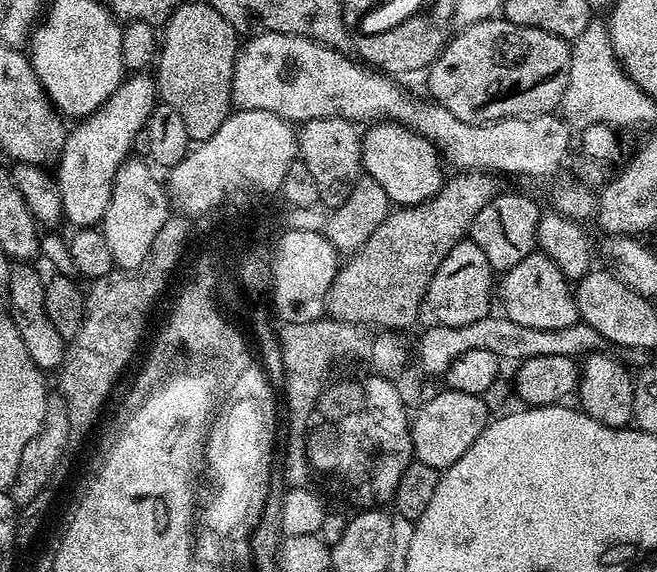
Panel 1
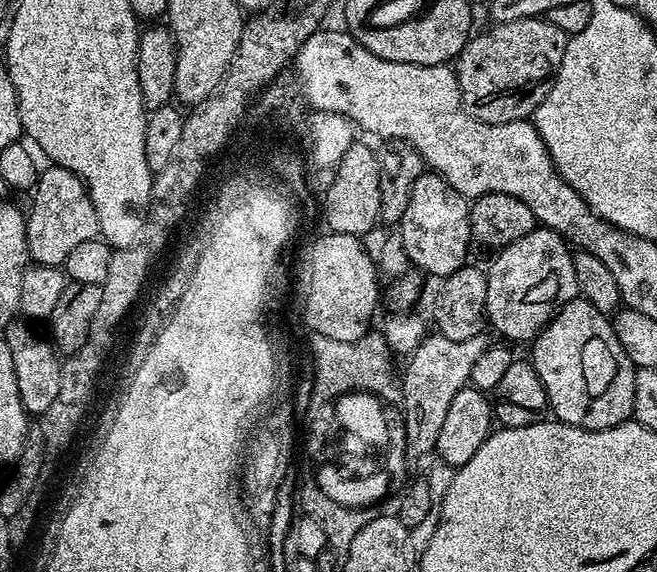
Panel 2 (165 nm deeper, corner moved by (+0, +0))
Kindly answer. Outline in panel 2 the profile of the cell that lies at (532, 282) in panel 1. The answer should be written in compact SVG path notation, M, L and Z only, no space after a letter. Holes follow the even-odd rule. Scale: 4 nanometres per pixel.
M537 226L530 234L518 238L518 242L510 242L505 248L499 249L492 260L492 265L486 268L488 285L486 286L486 313L487 323L496 332L501 332L508 340L525 340L531 342L549 320L572 300L577 299L580 287L578 278L574 274L573 249L564 237L554 230Z

